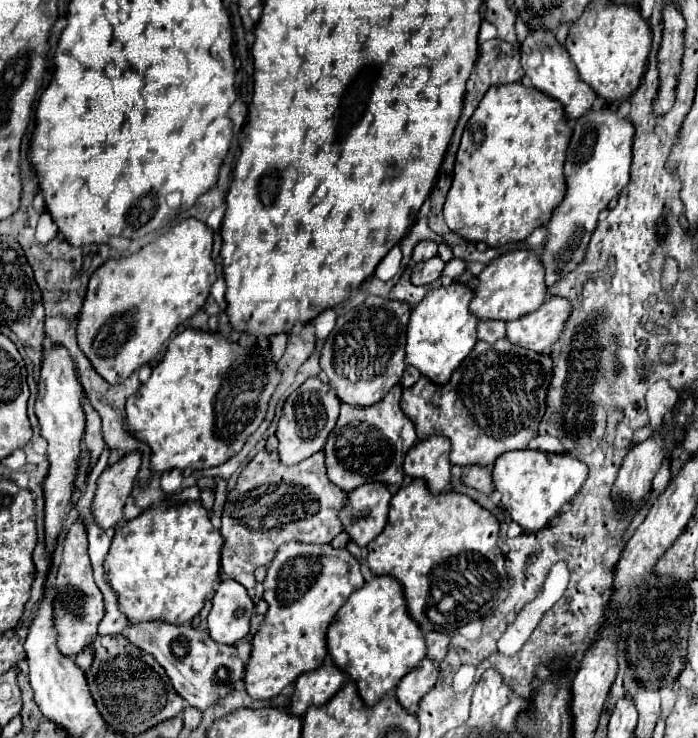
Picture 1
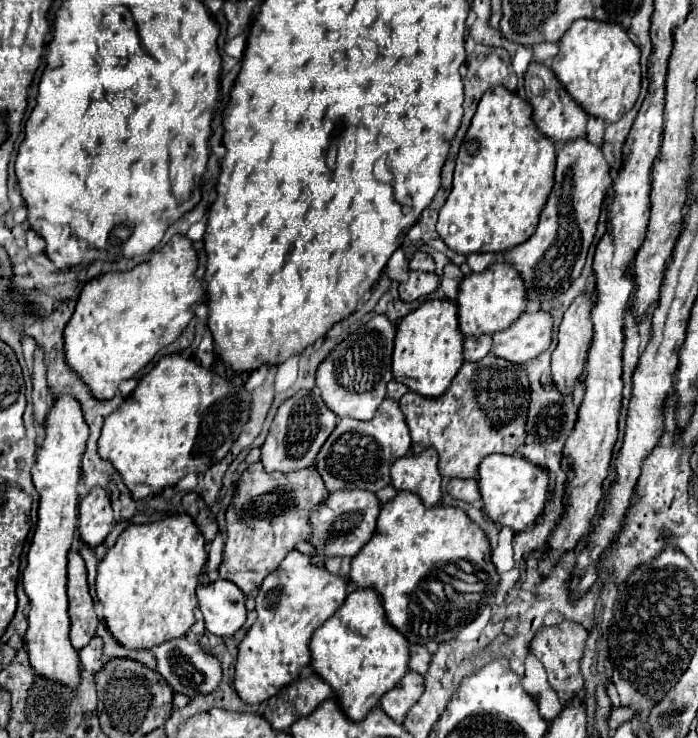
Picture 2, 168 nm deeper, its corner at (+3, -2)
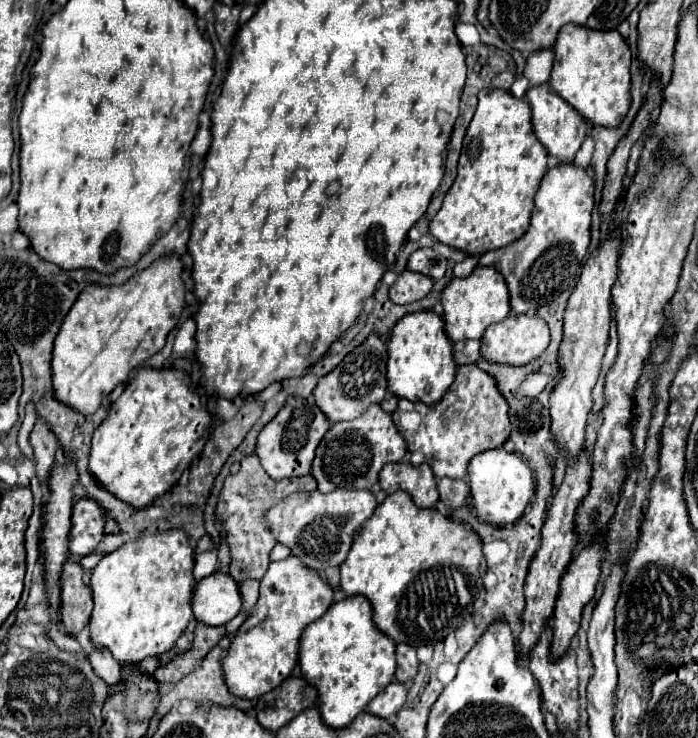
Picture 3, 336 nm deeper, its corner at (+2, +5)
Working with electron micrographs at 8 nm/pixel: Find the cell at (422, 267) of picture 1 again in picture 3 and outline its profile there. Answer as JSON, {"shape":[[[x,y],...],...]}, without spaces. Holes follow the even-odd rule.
{"shape":[[[407,269],[401,273],[399,281],[389,289],[389,297],[397,305],[407,305],[423,299],[431,291],[431,287],[433,287],[433,279]]]}

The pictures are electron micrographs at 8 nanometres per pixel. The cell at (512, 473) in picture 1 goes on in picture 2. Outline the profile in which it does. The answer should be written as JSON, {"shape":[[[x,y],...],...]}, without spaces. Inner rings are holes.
{"shape":[[[492,454],[478,466],[478,488],[484,502],[482,510],[494,524],[508,526],[514,532],[526,530],[526,526],[534,524],[536,518],[542,514],[548,500],[548,484],[548,474],[520,454]]]}

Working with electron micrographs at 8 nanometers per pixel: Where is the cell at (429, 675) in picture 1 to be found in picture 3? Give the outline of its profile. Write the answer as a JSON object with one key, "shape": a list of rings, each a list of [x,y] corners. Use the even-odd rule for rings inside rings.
{"shape":[[[391,681],[385,691],[381,691],[371,703],[369,703],[369,711],[375,713],[377,717],[383,719],[391,719],[393,715],[397,715],[397,711],[405,705],[409,695],[409,685],[401,683],[401,681]]]}

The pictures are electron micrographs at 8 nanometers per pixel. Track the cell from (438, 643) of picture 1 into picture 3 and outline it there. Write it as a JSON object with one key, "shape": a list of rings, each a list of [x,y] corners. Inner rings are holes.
{"shape":[[[399,643],[397,645],[397,671],[395,671],[395,679],[403,681],[403,683],[411,683],[417,675],[419,669],[419,659],[417,659],[417,649],[407,645],[407,643]]]}

